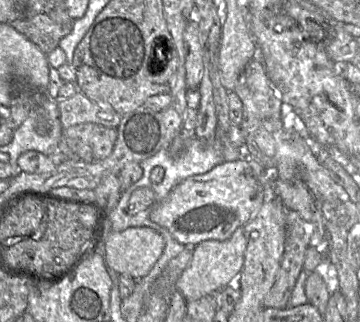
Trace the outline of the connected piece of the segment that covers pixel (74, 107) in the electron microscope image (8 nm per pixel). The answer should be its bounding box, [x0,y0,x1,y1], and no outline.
[57,91,122,128]

